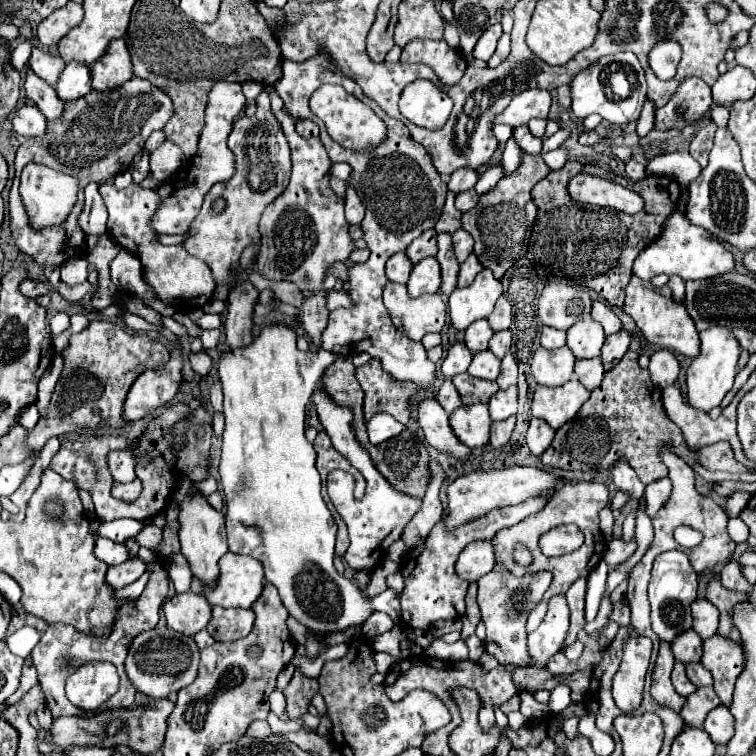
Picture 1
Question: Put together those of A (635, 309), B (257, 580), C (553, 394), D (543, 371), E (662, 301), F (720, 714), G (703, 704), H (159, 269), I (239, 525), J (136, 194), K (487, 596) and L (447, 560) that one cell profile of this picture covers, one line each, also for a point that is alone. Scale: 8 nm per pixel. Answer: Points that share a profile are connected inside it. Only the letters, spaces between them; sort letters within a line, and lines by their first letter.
A E
B
C
D
F
G
H J
I
K
L

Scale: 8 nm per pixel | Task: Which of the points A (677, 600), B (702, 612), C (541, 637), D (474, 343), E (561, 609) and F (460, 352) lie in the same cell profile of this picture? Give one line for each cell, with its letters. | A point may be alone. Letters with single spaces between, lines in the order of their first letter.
A
B
C E
D
F

